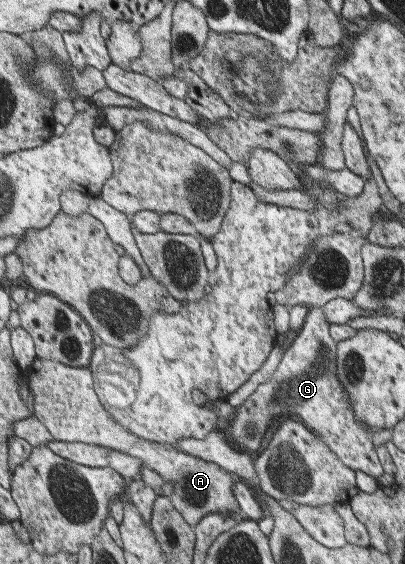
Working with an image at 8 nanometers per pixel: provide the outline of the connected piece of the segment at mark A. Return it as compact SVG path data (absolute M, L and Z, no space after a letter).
M38 357L26 369L25 379L33 394L31 407L55 440L101 446L143 459L144 466L160 473L172 485L174 494L170 499L190 525L195 526L213 513L228 514L239 520L247 519L233 496L233 485L238 480L237 477L211 461L176 449L175 445L144 440L126 431L110 417L110 413L100 403L89 368L64 365L56 360Z

